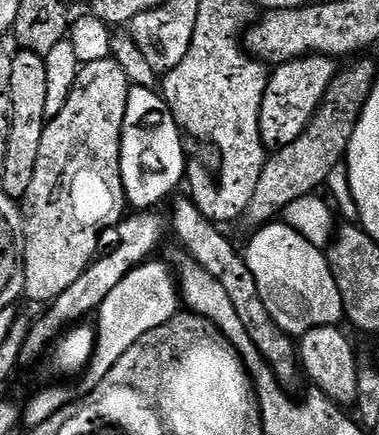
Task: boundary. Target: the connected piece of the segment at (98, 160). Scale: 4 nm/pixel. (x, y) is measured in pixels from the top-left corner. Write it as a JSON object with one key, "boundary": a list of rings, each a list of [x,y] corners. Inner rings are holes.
{"boundary":[[[107,58],[102,61],[92,61],[83,65],[76,75],[72,89],[68,96],[63,97],[60,109],[56,112],[56,117],[49,119],[44,126],[44,132],[38,140],[37,160],[34,162],[32,170],[33,177],[30,180],[29,189],[26,190],[22,199],[24,205],[24,256],[22,252],[22,268],[24,264],[24,292],[32,300],[37,300],[41,306],[47,305],[49,302],[56,300],[62,294],[66,294],[66,290],[70,290],[70,286],[74,286],[74,282],[78,282],[80,275],[88,269],[94,257],[97,255],[96,247],[99,246],[102,237],[113,226],[120,223],[122,213],[120,213],[120,204],[124,200],[123,186],[116,180],[112,181],[112,176],[119,177],[122,172],[120,164],[120,141],[114,137],[114,126],[116,120],[121,114],[126,114],[128,109],[128,90],[130,81],[126,73],[123,72],[122,66],[116,58]]]}

